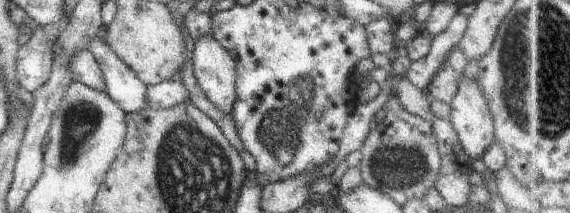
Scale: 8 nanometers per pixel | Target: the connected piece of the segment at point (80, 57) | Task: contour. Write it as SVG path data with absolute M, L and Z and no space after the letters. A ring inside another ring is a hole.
M76 50L68 58L68 68L75 82L80 82L98 92L106 92L102 70L89 50Z

